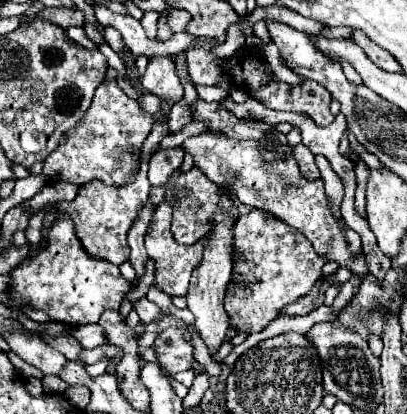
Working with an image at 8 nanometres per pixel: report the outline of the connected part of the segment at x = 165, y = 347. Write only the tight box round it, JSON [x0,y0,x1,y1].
[155,327,193,373]

